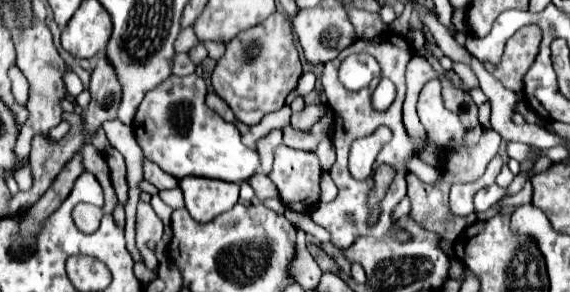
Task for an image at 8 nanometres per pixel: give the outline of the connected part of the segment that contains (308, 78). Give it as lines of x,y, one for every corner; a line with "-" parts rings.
303,73
303,77
299,79
297,89
289,93
289,97
287,97
287,105
291,105
293,99
297,99
297,97
305,97
305,95
309,95
313,89
315,89
315,75
313,75
313,73

